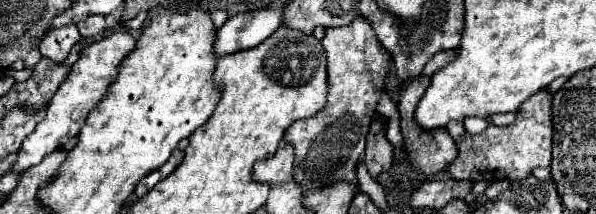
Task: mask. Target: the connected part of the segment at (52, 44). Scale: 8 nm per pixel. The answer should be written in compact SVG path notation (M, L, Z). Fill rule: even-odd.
M67 25L67 27L59 27L59 29L51 29L45 39L39 45L39 51L43 57L61 63L69 51L73 49L73 45L81 41L81 33L75 25Z

